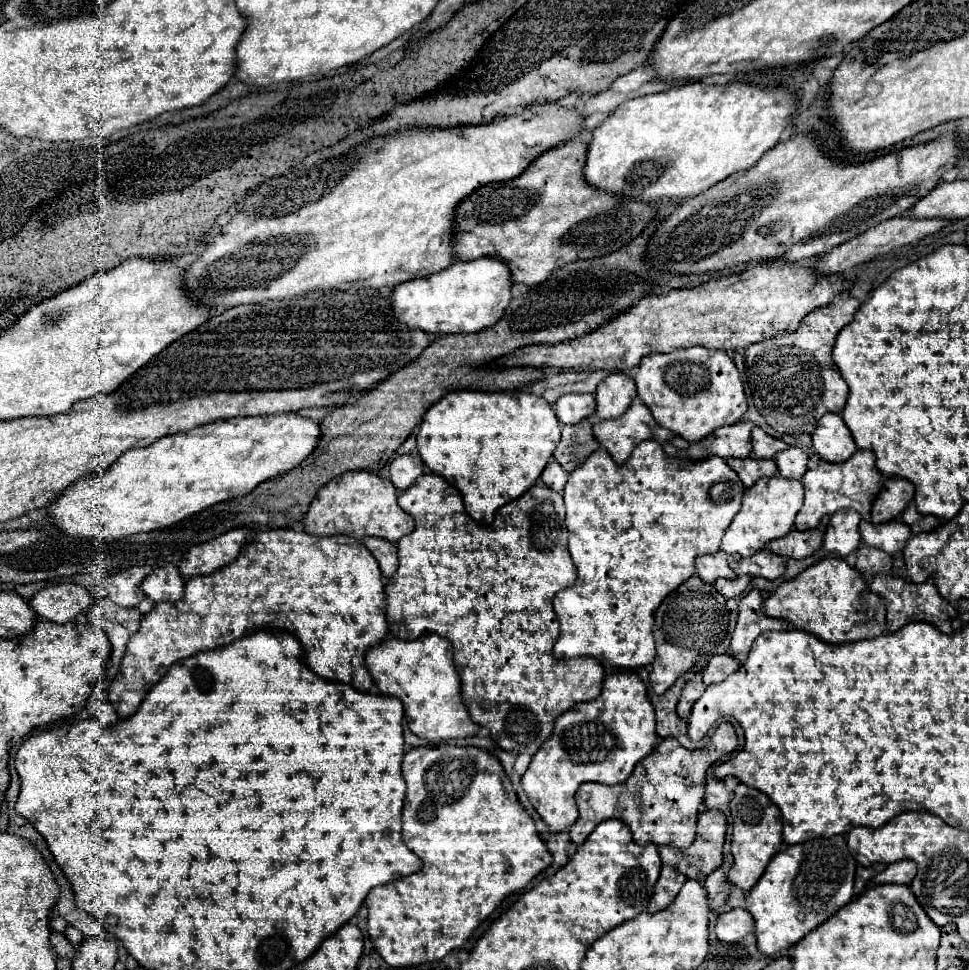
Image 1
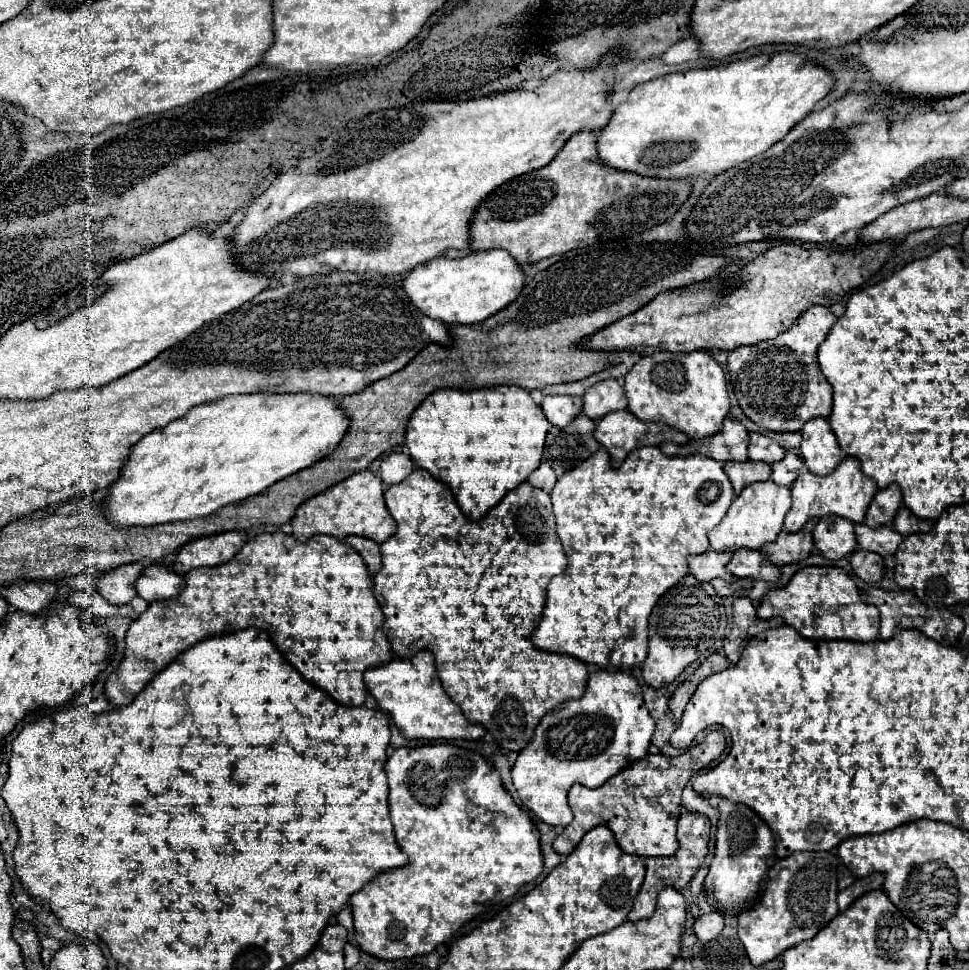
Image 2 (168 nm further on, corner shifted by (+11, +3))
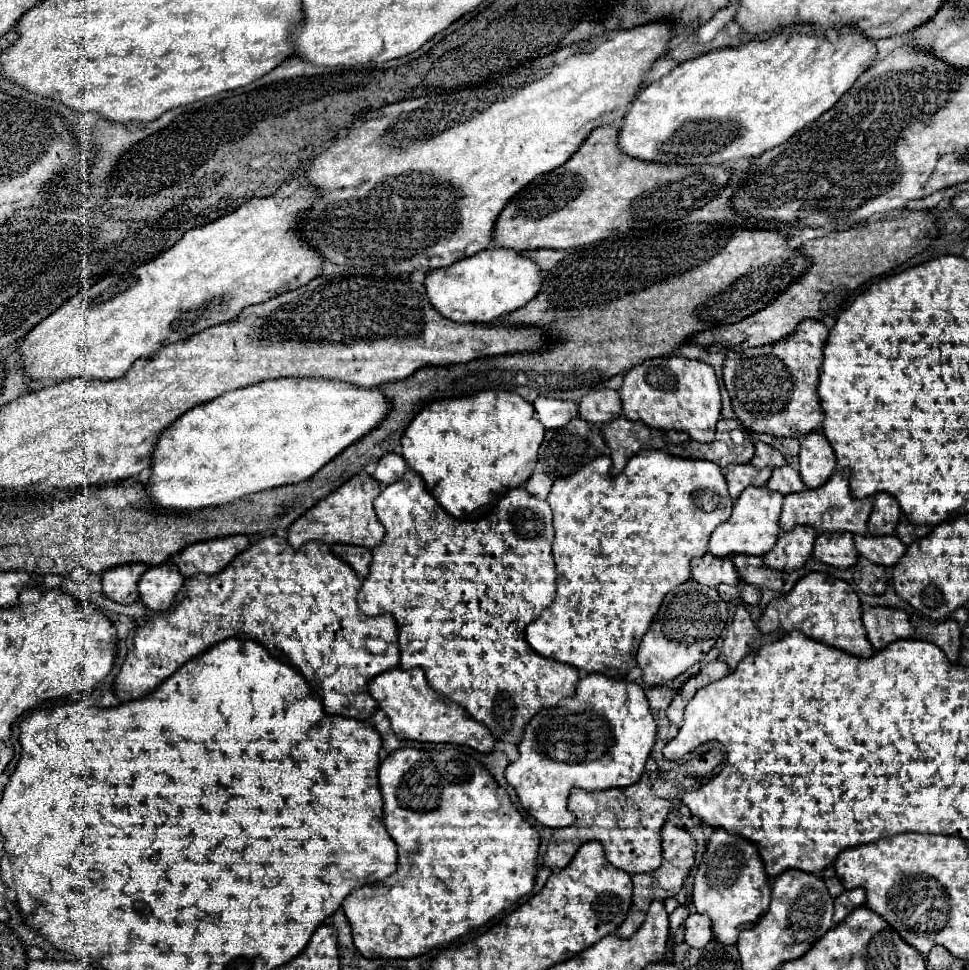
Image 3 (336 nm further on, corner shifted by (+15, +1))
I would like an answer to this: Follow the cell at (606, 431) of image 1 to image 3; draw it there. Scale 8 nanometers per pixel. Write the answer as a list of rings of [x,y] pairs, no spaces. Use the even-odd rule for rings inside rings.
[[[618,417],[616,421],[602,425],[602,435],[610,447],[612,475],[618,475],[628,459],[640,449],[664,449],[668,443],[678,445],[688,439],[686,433],[652,429],[642,421],[628,421],[626,417]]]

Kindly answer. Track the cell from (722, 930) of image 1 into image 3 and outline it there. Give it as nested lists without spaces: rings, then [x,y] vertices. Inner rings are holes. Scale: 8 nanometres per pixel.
[[[692,913],[688,915],[686,923],[684,923],[684,941],[694,947],[694,949],[702,949],[704,945],[708,945],[712,939],[712,921],[708,915],[700,915],[700,913]]]

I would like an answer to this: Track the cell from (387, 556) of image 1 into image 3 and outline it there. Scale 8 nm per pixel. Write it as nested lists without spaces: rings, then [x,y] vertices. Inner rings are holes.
[[[338,543],[338,545],[332,545],[332,553],[336,553],[338,557],[342,557],[358,573],[360,579],[364,579],[368,575],[368,567],[370,567],[370,561],[372,561],[370,549]]]

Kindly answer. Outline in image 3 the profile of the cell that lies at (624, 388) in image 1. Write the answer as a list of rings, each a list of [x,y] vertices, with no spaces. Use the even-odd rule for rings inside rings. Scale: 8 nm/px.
[[[596,389],[582,397],[578,411],[584,421],[602,425],[602,423],[608,423],[608,421],[620,417],[622,403],[614,389]]]

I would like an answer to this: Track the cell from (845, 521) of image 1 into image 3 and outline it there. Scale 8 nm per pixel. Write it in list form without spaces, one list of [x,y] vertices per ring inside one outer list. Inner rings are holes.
[[[820,533],[812,557],[838,569],[852,567],[858,561],[852,533]]]

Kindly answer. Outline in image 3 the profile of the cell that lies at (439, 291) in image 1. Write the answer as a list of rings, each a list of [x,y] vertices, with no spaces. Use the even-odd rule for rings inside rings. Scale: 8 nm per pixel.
[[[490,247],[468,259],[456,261],[448,269],[432,269],[424,287],[430,305],[456,323],[492,323],[498,317],[524,307],[540,291],[540,269],[534,261],[512,249]]]

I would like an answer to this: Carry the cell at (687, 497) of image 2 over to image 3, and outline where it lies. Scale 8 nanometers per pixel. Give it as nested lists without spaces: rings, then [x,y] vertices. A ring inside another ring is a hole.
[[[644,449],[644,453],[636,453],[636,457],[632,457],[632,461],[628,461],[628,465],[624,467],[624,471],[616,477],[610,475],[610,457],[598,457],[596,461],[588,463],[584,469],[580,469],[578,473],[570,475],[570,477],[562,477],[556,479],[552,485],[552,491],[546,499],[554,511],[554,560],[556,571],[558,571],[558,587],[556,587],[556,596],[552,605],[546,607],[538,621],[532,621],[526,627],[526,641],[530,643],[530,647],[540,653],[542,657],[550,657],[556,659],[560,663],[568,663],[576,669],[584,669],[588,673],[602,673],[608,677],[616,677],[622,679],[626,677],[626,673],[636,667],[636,649],[638,643],[642,639],[642,635],[648,631],[664,595],[668,591],[672,591],[674,587],[678,587],[680,583],[690,579],[690,559],[700,557],[708,551],[708,539],[710,533],[724,521],[728,521],[730,511],[734,501],[728,497],[728,487],[722,475],[722,469],[712,463],[712,461],[694,461],[694,459],[682,459],[682,457],[674,457],[668,455],[666,451],[652,451],[652,449]]]

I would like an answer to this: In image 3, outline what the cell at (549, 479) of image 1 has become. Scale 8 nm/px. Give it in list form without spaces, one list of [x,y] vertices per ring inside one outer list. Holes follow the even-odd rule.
[[[534,473],[528,481],[526,481],[526,491],[532,493],[534,497],[540,497],[540,499],[546,499],[550,489],[552,489],[552,479],[546,475],[546,473]]]

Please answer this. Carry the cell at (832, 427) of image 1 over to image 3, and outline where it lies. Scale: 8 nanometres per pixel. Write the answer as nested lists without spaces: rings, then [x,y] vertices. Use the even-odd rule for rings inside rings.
[[[812,431],[800,441],[800,477],[808,489],[824,485],[836,469],[834,449],[820,431]]]

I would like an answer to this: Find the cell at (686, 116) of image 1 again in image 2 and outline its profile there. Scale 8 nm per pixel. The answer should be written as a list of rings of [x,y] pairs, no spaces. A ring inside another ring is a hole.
[[[780,51],[774,55],[762,53],[742,61],[732,61],[728,65],[662,75],[648,83],[636,85],[630,91],[628,99],[614,111],[608,127],[600,131],[598,153],[602,163],[614,169],[634,171],[646,177],[682,179],[704,173],[718,175],[782,141],[784,135],[788,135],[788,131],[800,123],[818,101],[832,93],[834,83],[836,77],[828,69],[814,61],[806,61],[794,51]]]

